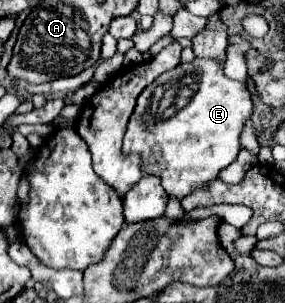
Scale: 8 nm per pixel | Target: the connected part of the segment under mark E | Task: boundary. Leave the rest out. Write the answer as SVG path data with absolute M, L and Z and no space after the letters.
M194 59L192 63L182 63L182 65L174 67L174 69L168 71L168 73L162 73L152 85L148 85L148 87L142 91L142 95L138 97L138 105L136 105L130 121L128 121L128 127L126 127L122 153L124 153L124 155L132 155L132 153L140 155L140 159L142 159L142 165L140 165L140 167L142 167L142 173L144 173L144 175L160 177L162 187L166 189L168 197L184 199L184 197L190 195L194 189L204 189L204 187L208 187L208 183L214 181L214 179L218 179L220 171L226 169L226 167L236 159L236 155L238 155L238 151L240 151L240 141L238 141L238 137L240 137L240 131L242 131L244 121L246 121L250 115L252 115L252 95L250 95L248 87L246 87L244 83L240 83L240 81L232 81L232 79L224 77L224 73L222 73L222 63L212 61L212 59Z

